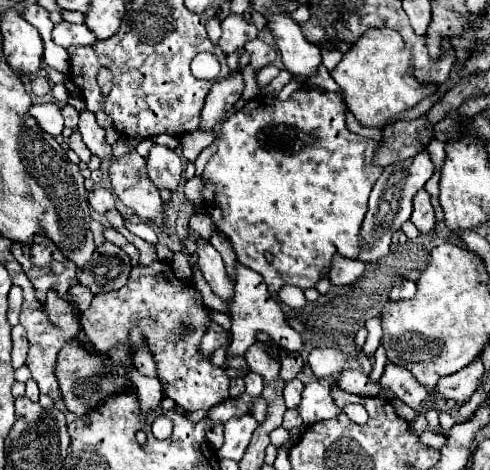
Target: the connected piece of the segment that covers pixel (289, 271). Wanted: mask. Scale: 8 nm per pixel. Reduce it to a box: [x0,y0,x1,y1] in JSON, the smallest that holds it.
[202,88,382,298]

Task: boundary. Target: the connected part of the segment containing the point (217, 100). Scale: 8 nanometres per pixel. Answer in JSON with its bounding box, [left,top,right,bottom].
[200,72,244,132]

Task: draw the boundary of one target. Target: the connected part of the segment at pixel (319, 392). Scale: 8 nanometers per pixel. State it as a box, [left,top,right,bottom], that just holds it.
[298,382,342,424]

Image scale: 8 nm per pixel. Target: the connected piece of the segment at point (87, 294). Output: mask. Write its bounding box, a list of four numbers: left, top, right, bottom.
[66,284,94,312]

